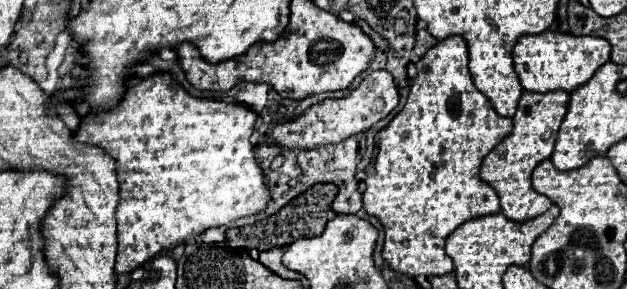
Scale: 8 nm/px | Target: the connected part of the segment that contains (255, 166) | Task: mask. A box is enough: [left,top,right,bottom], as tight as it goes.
[75,73,271,273]

